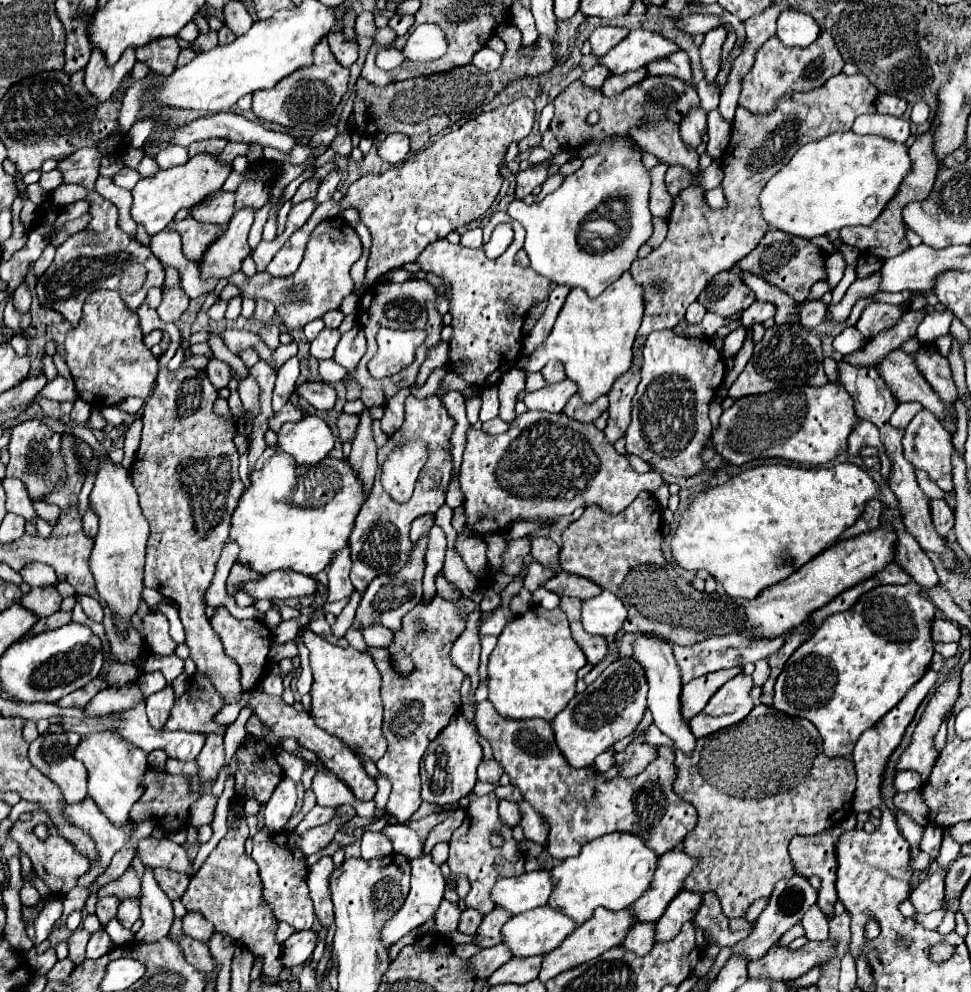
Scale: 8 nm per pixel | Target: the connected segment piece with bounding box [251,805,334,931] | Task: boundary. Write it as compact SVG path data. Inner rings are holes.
M316 805L308 815L304 815L304 819L296 825L296 829L286 831L286 833L264 833L258 831L252 838L253 850L252 859L259 867L260 879L262 879L262 895L264 901L270 905L274 917L278 921L286 921L288 925L292 925L296 931L302 929L310 929L312 921L314 921L314 907L312 907L312 899L308 895L308 863L306 863L306 855L298 849L298 839L312 827L324 825L334 817L334 809L332 807L320 807Z

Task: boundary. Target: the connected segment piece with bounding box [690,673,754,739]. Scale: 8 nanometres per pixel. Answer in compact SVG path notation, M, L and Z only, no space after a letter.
M736 675L734 679L726 681L708 701L708 705L690 721L690 731L696 739L716 733L718 729L730 727L740 723L754 707L750 699L752 677L750 675Z

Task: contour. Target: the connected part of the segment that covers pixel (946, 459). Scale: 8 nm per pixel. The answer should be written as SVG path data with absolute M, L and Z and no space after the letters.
M922 409L920 413L916 413L904 431L902 445L904 445L904 457L914 467L924 469L942 491L950 493L954 489L954 483L952 483L952 453L954 453L952 435L944 429L944 425L940 421L936 421L934 413L928 413L928 409Z

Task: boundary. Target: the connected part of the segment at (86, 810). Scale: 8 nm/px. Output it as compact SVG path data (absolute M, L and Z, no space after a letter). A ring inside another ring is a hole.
M86 799L78 805L66 805L64 807L64 815L76 825L82 827L84 831L88 831L88 835L94 837L94 843L98 847L98 865L90 867L90 871L86 871L84 877L80 877L78 885L86 887L90 885L98 875L104 873L104 867L110 865L112 855L128 843L130 833L134 831L132 823L116 827L112 825L100 811L98 805L92 799Z

